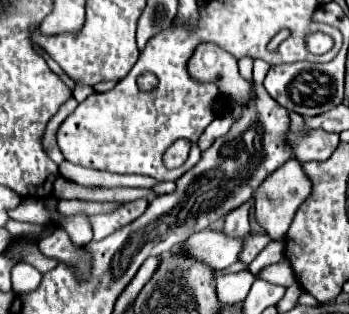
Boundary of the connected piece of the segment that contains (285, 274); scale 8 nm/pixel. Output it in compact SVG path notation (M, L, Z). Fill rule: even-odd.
M281 259L275 265L269 265L265 269L261 269L261 273L257 275L259 279L265 279L269 283L275 285L283 285L283 287L291 287L295 283L295 275L293 275L293 267L289 265L289 261Z

